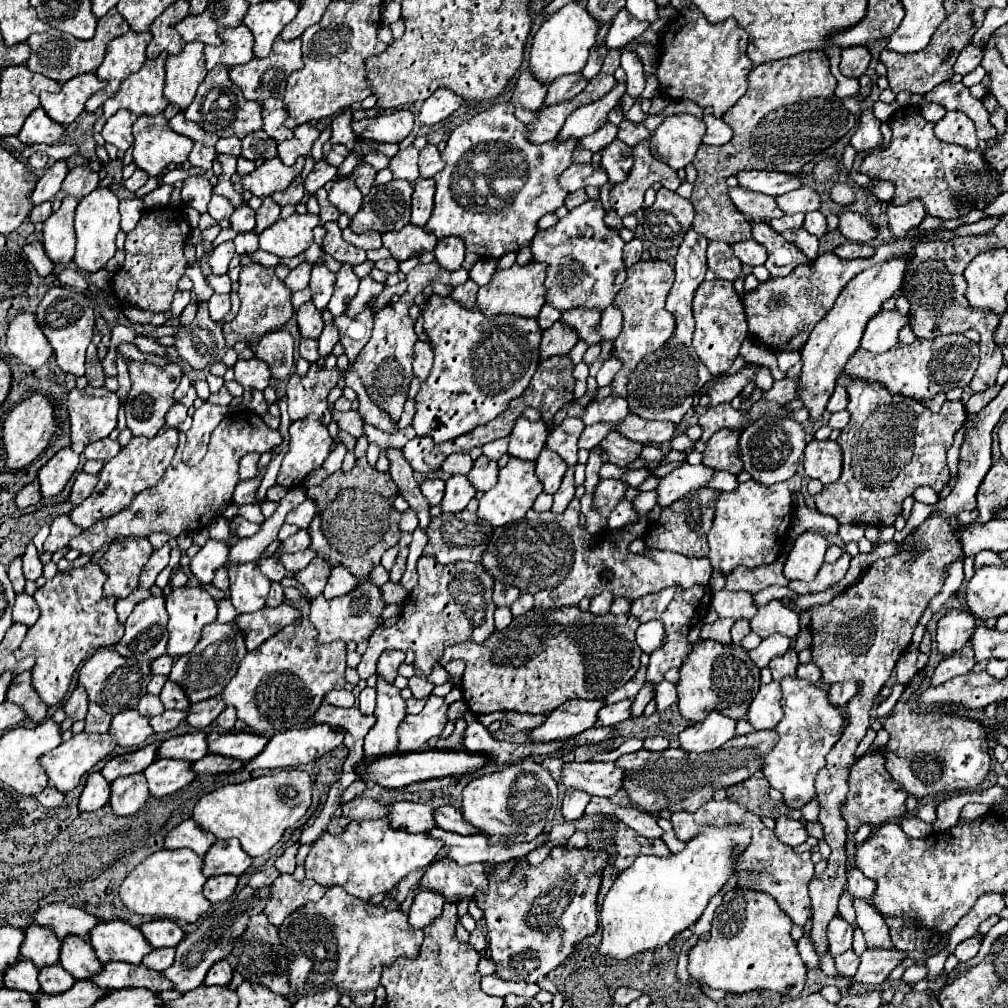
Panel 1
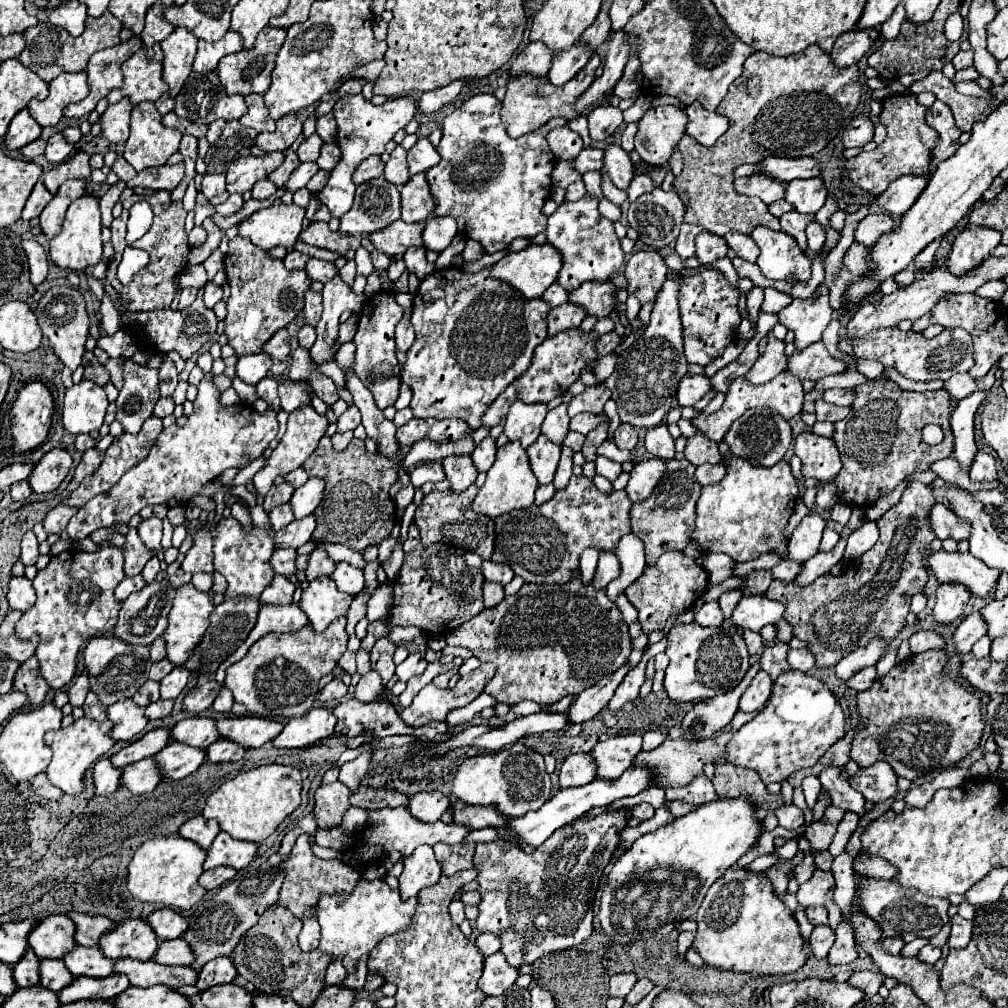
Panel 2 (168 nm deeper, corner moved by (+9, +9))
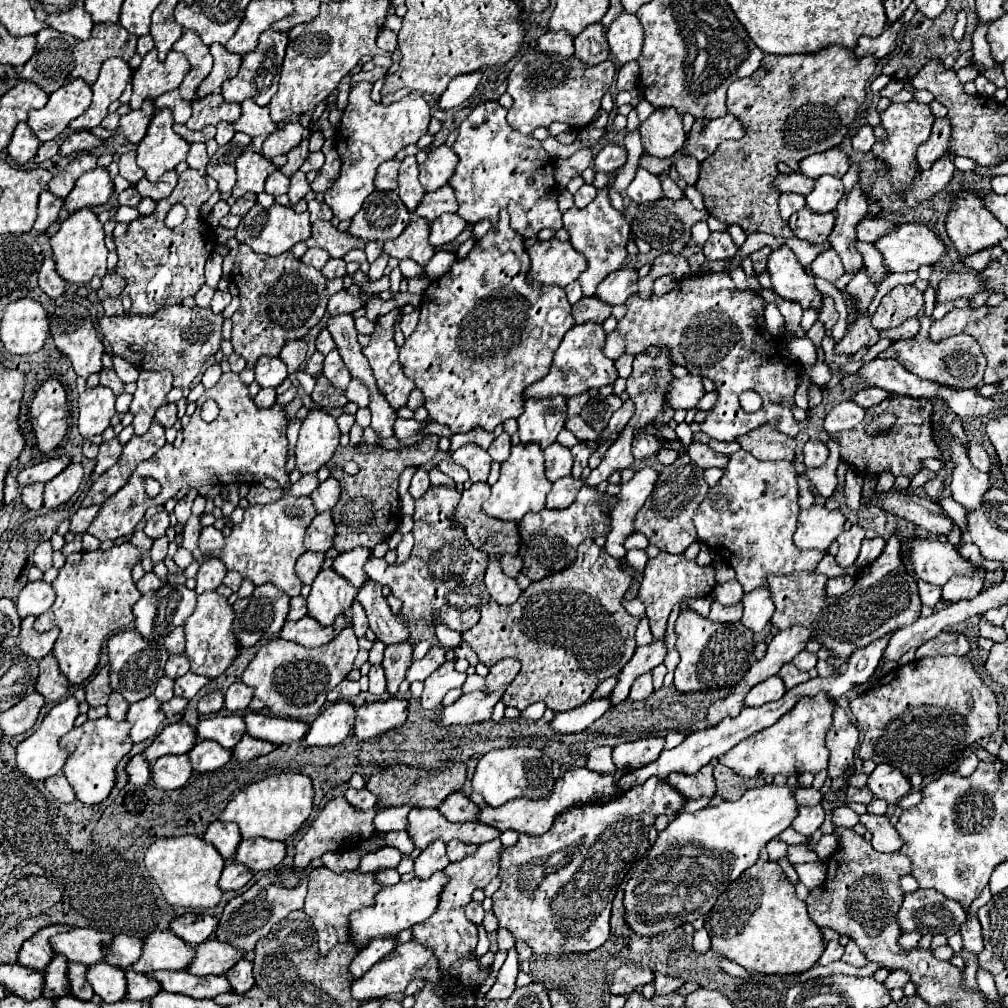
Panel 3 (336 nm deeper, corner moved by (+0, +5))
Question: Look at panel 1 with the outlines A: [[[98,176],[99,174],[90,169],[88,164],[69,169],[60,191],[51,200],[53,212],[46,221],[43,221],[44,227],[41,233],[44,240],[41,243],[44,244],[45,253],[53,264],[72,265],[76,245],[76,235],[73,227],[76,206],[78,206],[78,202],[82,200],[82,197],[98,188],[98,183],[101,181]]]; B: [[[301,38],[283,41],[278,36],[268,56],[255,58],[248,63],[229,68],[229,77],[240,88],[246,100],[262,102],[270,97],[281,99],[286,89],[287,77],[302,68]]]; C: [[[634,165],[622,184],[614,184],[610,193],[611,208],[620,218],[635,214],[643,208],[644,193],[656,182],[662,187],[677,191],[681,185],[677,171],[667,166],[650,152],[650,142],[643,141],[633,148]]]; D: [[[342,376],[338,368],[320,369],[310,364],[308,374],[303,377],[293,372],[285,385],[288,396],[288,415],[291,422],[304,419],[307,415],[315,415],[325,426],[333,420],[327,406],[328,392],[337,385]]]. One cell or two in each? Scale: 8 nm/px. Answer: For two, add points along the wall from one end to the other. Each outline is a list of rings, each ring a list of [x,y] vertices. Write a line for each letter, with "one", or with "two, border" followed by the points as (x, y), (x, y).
A: two, border (79, 199), (69, 194), (53, 211)
B: one
C: one
D: one

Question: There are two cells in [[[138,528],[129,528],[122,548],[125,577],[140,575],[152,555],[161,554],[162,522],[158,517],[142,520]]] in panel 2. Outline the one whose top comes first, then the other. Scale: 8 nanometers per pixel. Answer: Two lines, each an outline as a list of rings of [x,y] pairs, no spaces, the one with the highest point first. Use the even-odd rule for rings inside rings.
[[[150,517],[142,520],[138,525],[137,533],[151,555],[161,554],[162,522],[158,517]]]
[[[129,528],[122,548],[125,577],[140,575],[147,561],[152,558],[151,552],[139,538],[137,528]]]

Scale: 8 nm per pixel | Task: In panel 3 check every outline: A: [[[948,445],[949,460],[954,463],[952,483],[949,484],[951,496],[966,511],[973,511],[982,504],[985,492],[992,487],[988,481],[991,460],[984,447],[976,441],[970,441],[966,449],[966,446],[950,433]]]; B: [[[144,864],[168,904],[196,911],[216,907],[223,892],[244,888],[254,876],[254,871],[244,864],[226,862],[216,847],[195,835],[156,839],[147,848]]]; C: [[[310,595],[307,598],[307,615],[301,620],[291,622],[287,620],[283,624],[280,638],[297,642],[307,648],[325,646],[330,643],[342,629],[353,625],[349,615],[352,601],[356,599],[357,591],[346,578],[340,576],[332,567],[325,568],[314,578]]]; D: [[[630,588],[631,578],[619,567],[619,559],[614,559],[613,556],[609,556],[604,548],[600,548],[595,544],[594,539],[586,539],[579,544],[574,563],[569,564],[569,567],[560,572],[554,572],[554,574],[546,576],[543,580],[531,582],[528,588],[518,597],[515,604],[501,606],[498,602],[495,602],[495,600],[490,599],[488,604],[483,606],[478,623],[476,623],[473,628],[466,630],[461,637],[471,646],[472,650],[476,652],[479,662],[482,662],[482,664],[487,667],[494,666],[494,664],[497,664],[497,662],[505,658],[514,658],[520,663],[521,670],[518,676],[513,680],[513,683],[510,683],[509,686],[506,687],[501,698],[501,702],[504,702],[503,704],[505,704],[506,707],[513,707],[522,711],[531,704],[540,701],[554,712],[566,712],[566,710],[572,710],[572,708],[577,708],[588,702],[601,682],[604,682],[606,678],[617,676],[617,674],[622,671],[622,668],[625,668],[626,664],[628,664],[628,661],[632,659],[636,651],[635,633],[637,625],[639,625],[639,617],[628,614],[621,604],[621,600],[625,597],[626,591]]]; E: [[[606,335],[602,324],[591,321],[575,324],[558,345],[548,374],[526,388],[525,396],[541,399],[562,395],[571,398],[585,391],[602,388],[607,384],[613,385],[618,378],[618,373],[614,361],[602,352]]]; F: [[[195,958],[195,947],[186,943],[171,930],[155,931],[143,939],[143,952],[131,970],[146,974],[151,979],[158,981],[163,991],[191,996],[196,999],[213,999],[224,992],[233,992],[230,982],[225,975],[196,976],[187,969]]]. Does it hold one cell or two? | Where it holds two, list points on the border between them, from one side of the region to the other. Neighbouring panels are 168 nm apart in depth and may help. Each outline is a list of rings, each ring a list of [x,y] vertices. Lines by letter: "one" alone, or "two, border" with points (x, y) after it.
A: two, border (967, 449), (967, 456), (970, 462), (979, 471), (987, 473)
B: two, border (226, 862), (217, 881), (217, 885), (223, 891)
C: two, border (348, 614), (340, 614), (328, 626), (324, 626), (313, 617), (307, 615)
D: one
E: one
F: two, border (186, 971), (165, 969), (150, 971), (147, 974)

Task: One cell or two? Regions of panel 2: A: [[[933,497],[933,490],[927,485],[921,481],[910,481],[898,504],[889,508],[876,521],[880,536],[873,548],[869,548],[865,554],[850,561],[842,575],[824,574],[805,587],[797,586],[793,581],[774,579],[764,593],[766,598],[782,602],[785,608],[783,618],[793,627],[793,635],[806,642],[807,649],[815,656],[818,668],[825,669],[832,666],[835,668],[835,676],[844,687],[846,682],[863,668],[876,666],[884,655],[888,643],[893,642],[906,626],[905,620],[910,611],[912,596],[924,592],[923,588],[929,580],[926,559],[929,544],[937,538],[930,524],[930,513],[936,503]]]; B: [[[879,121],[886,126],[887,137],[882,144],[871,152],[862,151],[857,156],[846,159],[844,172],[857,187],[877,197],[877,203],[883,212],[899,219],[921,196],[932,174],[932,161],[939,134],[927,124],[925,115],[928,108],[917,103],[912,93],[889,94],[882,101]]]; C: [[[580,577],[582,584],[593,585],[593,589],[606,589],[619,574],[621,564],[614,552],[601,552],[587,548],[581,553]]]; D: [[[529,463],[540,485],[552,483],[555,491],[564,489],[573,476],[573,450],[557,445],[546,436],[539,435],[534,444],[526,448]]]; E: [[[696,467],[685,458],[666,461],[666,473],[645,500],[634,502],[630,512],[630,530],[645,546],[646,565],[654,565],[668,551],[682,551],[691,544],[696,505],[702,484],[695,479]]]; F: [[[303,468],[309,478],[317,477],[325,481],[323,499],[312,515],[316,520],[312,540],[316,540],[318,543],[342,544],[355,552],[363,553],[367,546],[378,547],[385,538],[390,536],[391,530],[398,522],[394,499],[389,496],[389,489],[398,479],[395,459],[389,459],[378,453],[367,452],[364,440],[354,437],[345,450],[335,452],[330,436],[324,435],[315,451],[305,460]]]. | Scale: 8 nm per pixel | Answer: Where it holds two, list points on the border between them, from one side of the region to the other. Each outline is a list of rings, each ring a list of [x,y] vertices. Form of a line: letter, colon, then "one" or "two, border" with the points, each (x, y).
A: two, border (888, 642), (883, 637), (876, 636), (864, 645), (850, 651), (833, 666)
B: two, border (928, 177), (911, 174), (901, 175), (878, 197)
C: two, border (600, 553), (592, 579), (589, 582), (590, 584)
D: two, border (562, 446), (557, 464), (552, 482)
E: one
F: one

